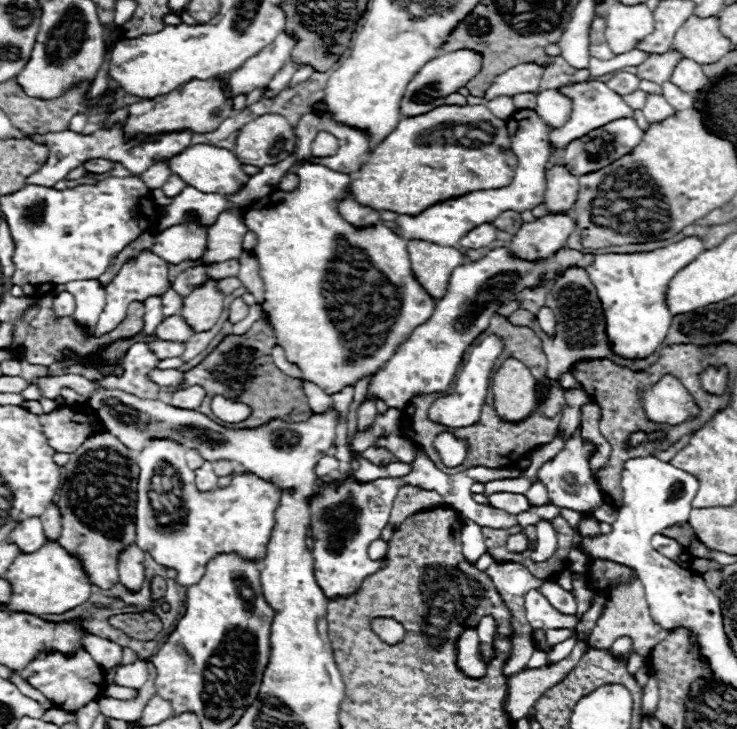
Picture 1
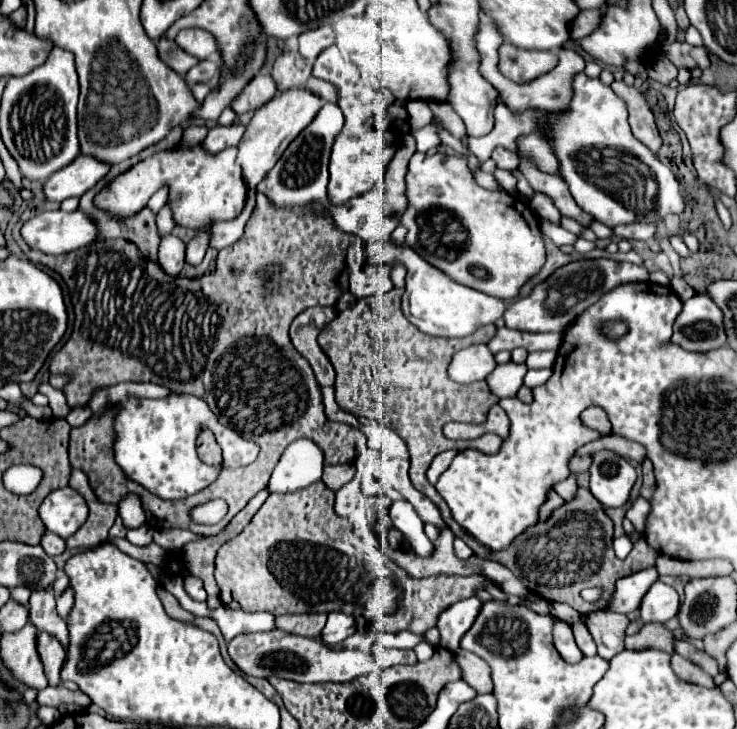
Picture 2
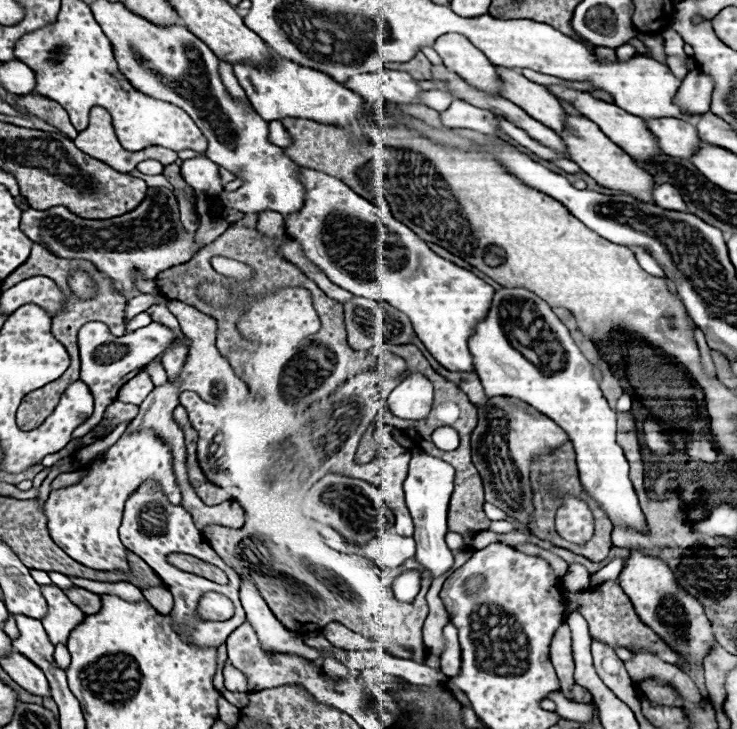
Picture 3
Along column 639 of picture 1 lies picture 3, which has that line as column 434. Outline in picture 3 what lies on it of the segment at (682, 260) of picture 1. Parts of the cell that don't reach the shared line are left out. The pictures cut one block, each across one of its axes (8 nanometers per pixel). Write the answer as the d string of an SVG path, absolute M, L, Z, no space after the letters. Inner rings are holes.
M302 168L302 182L306 184L306 204L302 212L294 216L286 216L286 234L292 240L298 240L304 248L304 254L334 282L336 286L352 292L354 296L388 302L396 310L404 312L418 338L426 346L426 350L452 372L472 372L474 360L468 350L468 338L476 332L480 320L486 318L492 298L496 290L486 284L482 278L464 270L438 254L434 254L424 240L414 236L408 226L392 218L392 214L384 214L382 208L364 200L356 192L352 192L344 182L310 168Z

